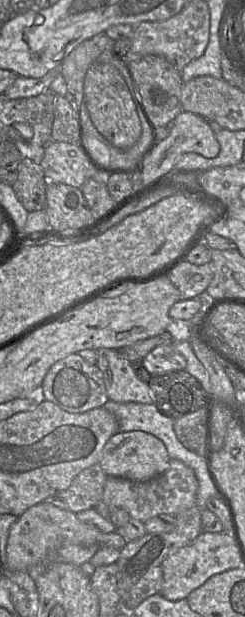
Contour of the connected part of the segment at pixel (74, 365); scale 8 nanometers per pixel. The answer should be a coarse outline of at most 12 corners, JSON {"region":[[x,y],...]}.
{"region":[[78,353],[56,362],[45,400],[85,413],[109,400],[101,370]]}

